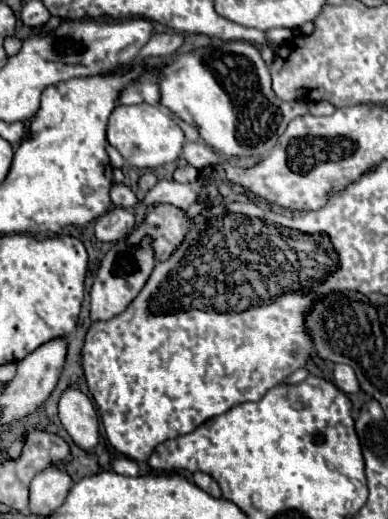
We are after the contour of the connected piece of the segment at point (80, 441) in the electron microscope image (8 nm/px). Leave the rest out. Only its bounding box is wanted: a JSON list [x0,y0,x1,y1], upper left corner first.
[58,387,98,451]

